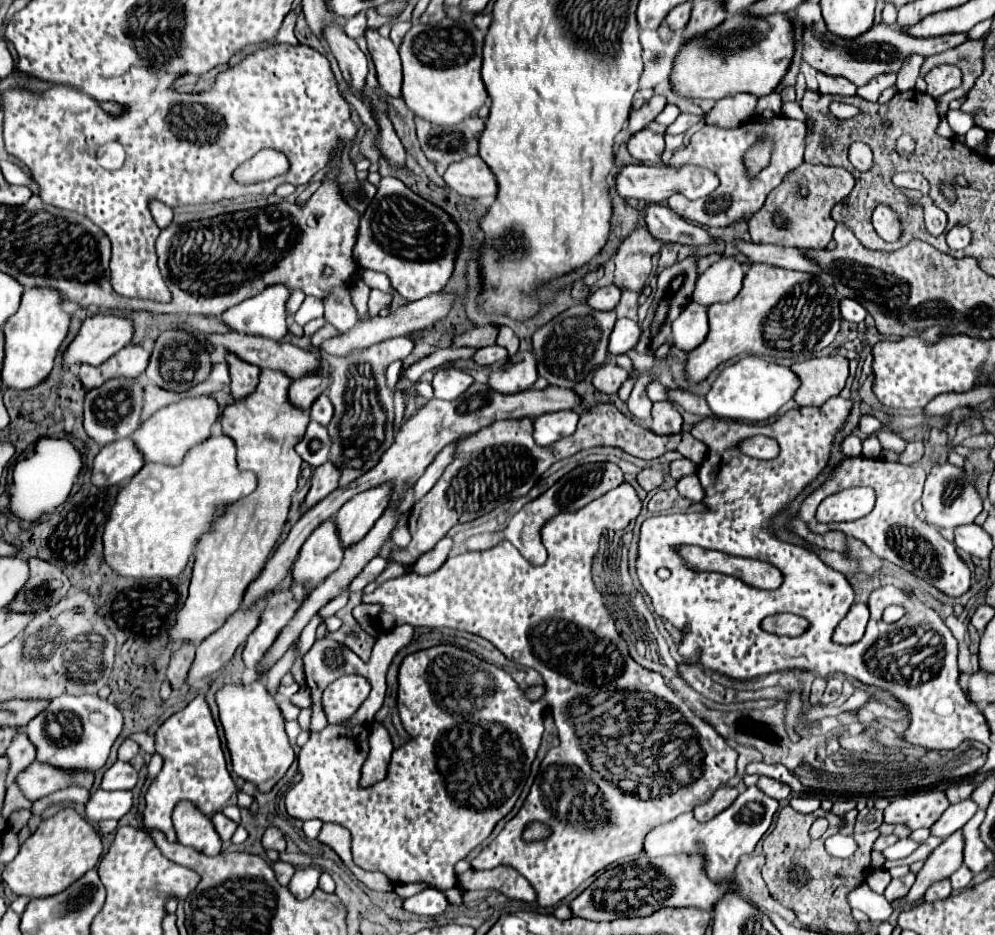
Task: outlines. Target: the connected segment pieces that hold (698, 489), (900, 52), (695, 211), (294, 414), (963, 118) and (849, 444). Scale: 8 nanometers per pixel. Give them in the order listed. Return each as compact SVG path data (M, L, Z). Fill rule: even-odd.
M689 475L689 477L679 479L679 483L677 483L677 491L681 497L691 499L693 503L701 503L701 501L705 499L705 493L703 493L703 487L701 487L697 475Z
M805 1L797 7L795 11L795 21L803 25L803 59L815 67L817 71L823 71L827 75L843 75L849 81L853 81L857 87L865 85L873 77L889 71L899 71L901 63L905 57L919 53L923 57L947 51L951 47L961 45L967 41L967 33L951 33L951 35L941 35L941 37L929 37L929 39L915 39L905 35L893 25L877 23L869 33L863 33L861 37L855 37L853 41L845 41L843 37L833 37L829 29L825 29L825 21L821 17L821 9L815 1ZM923 49L933 49L933 51L923 51Z
M751 117L733 129L717 129L715 125L705 125L691 137L691 143L687 147L683 147L671 157L669 165L675 169L681 169L681 165L705 167L719 177L721 185L709 197L697 201L673 195L669 197L669 207L677 215L697 221L699 225L705 227L731 225L735 221L743 221L747 215L755 215L763 207L769 191L775 189L789 171L793 171L797 165L803 163L803 137L805 137L805 123L789 117L773 117L771 121L757 121L757 117ZM757 141L773 141L773 157L769 167L757 173L757 177L749 177L743 161L745 153L753 145L757 145Z
M263 369L255 393L227 405L221 415L223 433L237 445L237 467L257 475L257 489L249 497L235 501L235 505L225 505L211 521L209 531L199 537L189 597L177 613L177 625L169 631L173 643L201 643L217 631L239 609L245 589L259 575L279 539L303 463L295 453L295 443L301 441L309 423L309 411L297 409L287 401L289 383L291 379L281 371Z
M951 109L947 113L947 121L949 121L951 129L955 131L955 135L963 135L975 125L975 113L965 113L961 109Z
M849 435L841 441L841 453L845 457L857 457L861 455L861 439L855 437L855 435Z

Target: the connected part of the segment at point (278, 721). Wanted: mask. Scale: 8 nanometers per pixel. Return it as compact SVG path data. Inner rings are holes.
M253 681L249 685L221 687L217 691L217 707L227 739L227 749L231 753L233 771L241 779L255 783L259 793L269 793L295 759L277 701L269 695L261 681Z

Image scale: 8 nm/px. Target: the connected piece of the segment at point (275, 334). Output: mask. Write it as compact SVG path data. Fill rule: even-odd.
M271 285L241 305L227 309L221 315L221 321L231 331L281 341L287 335L285 303L289 293L291 291L285 285Z

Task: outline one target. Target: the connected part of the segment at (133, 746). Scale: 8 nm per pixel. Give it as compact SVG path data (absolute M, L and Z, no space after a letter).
M125 739L119 747L119 761L131 761L139 753L139 745L133 739Z

